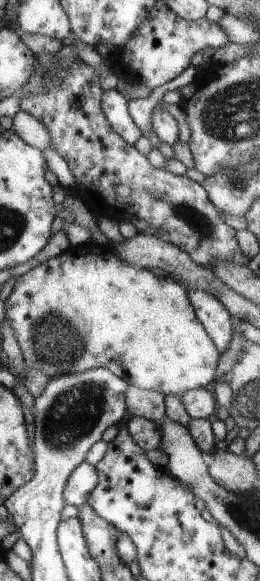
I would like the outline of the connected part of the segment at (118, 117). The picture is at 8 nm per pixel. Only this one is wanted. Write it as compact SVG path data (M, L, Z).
M118 90L103 91L101 106L109 121L110 127L116 131L126 143L135 145L142 132L129 114L128 101Z

